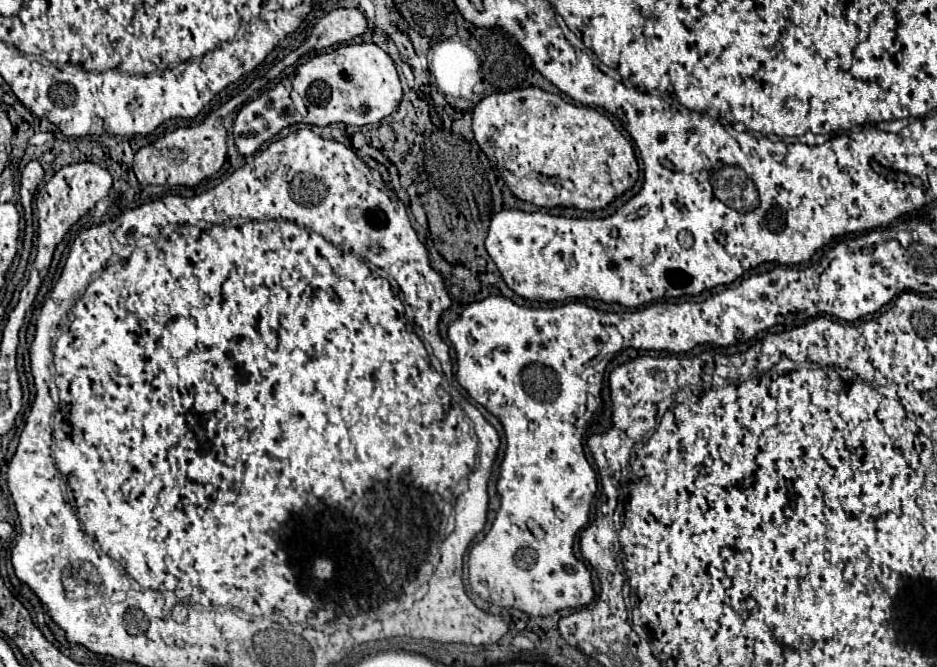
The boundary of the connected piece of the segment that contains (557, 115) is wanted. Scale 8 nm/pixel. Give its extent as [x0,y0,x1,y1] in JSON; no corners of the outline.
[473,88,639,212]

